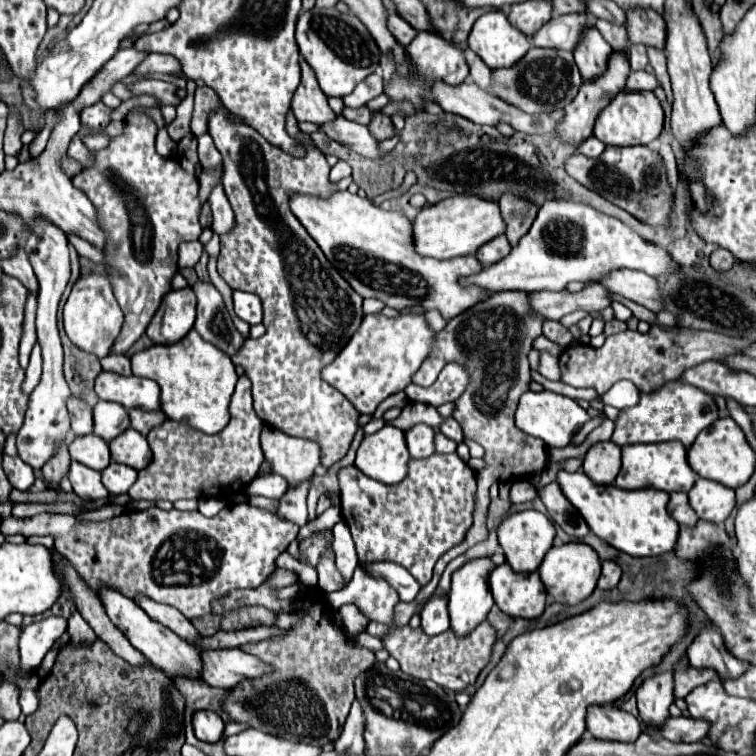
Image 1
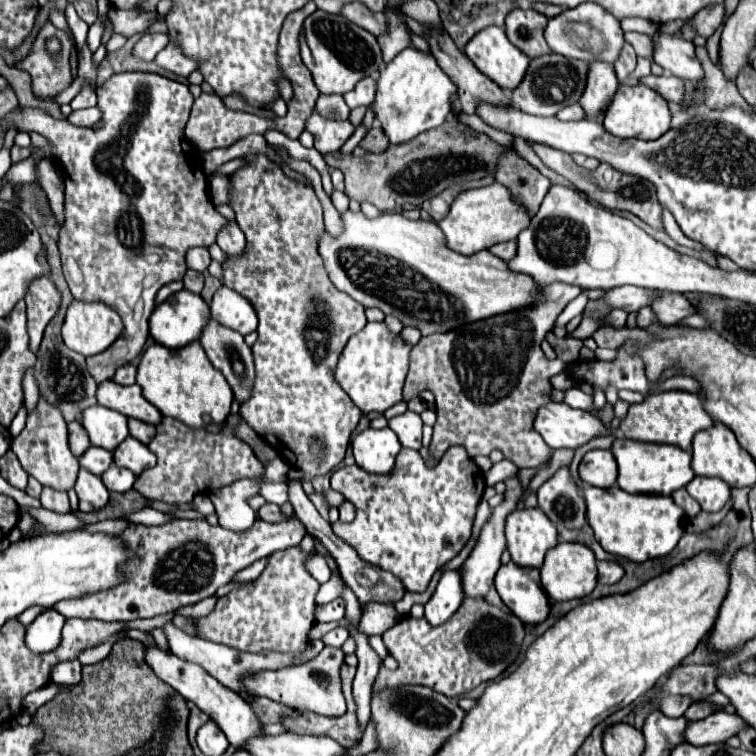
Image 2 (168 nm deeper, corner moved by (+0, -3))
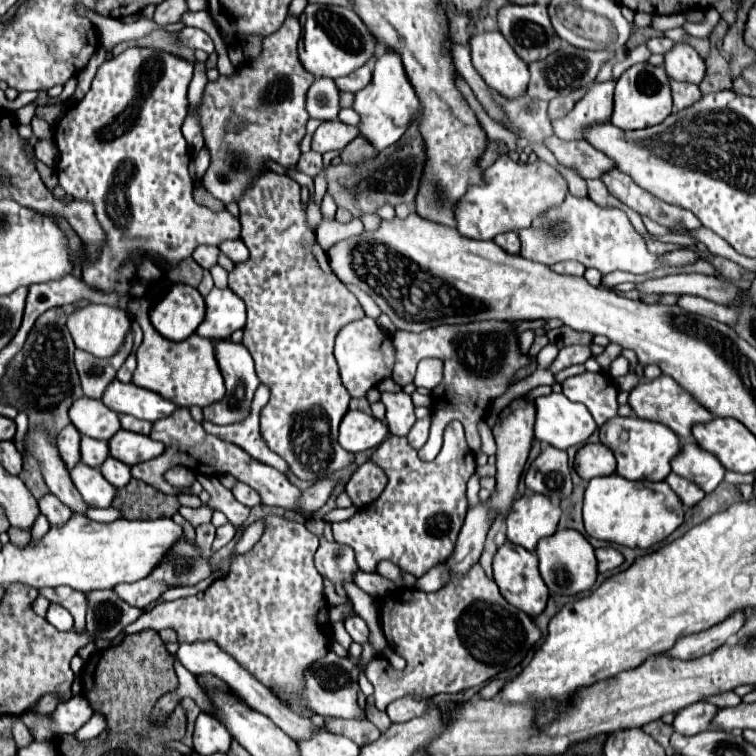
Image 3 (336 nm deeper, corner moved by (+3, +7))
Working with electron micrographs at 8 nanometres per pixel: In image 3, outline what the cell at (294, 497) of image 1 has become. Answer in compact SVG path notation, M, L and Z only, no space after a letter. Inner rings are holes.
M241 482L233 488L233 496L235 496L241 504L245 504L245 506L249 506L249 508L253 508L253 506L261 504L259 494L257 494L255 490L251 490L247 484L241 484Z

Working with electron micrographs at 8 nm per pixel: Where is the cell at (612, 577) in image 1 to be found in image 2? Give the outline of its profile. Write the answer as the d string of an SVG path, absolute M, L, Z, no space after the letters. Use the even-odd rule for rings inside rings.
M598 562L598 582L616 584L624 576L624 568L616 562Z

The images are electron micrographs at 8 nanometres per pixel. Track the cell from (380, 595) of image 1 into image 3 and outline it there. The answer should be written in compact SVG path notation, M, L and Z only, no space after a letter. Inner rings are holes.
M361 616L347 618L347 620L345 620L345 630L347 630L349 636L351 636L355 642L359 642L359 644L363 644L363 642L367 640L367 636L369 636L367 622L365 622Z

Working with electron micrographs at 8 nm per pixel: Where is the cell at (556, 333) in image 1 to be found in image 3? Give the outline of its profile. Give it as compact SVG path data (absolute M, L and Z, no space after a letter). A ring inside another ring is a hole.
M561 326L561 328L555 328L555 330L547 330L547 338L557 348L565 348L565 346L573 346L573 344L589 344L593 334L577 332L569 326Z

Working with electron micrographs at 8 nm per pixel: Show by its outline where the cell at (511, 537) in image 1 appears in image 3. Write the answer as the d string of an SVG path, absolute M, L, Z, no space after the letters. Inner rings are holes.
M525 494L515 500L507 514L507 540L535 552L541 538L557 530L561 510L541 494Z

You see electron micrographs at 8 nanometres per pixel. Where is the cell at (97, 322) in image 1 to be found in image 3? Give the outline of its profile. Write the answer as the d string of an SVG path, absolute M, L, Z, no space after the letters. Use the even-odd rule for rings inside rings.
M93 302L77 308L67 318L67 328L75 346L97 358L109 358L115 354L129 326L131 320L125 310Z

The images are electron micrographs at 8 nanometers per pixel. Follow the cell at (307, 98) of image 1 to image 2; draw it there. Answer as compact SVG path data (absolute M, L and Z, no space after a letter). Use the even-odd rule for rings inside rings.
M312 114L306 130L314 136L314 148L324 156L330 152L336 152L342 148L342 144L354 134L354 126L346 120L346 122L334 122L334 120L326 120L318 114Z

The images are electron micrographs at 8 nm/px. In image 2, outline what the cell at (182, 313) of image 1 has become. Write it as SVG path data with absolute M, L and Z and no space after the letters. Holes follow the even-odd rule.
M180 290L154 308L150 316L150 334L166 348L182 348L200 338L210 320L210 308L200 294Z

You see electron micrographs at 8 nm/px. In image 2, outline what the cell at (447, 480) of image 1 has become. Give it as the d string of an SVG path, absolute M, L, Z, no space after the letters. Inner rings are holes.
M450 446L436 468L426 468L416 450L402 448L390 474L370 474L358 466L344 466L332 474L332 490L340 492L358 510L354 522L336 522L334 534L350 544L364 562L392 572L408 592L424 592L434 572L452 560L470 538L476 506L484 488L484 474L468 456L464 446Z

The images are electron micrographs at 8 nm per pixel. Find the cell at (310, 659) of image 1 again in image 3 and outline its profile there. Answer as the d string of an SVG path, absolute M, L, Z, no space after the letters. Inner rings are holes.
M325 718L325 730L333 734L347 736L357 742L357 746L365 746L379 738L379 730L369 720L343 720L343 718Z

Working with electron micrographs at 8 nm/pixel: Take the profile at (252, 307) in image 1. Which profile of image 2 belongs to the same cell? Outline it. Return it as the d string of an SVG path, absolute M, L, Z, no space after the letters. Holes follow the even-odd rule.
M220 286L220 290L214 294L210 302L210 312L218 324L236 330L242 336L254 332L258 326L252 304L248 304L248 300L244 300L240 294L232 292L226 286Z

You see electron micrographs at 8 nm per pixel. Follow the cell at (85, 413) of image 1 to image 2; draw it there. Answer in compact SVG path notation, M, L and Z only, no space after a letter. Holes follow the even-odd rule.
M78 422L68 424L68 444L70 444L70 450L72 450L72 454L76 458L80 458L88 450L88 446L90 446L88 436L86 436L84 428Z

